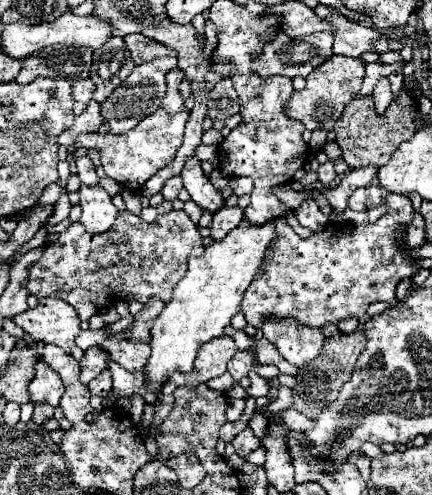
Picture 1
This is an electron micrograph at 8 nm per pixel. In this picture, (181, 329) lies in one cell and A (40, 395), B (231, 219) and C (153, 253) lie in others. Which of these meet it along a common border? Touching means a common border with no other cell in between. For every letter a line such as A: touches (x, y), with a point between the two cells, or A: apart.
A: apart
B: touches (230, 230)
C: touches (184, 273)

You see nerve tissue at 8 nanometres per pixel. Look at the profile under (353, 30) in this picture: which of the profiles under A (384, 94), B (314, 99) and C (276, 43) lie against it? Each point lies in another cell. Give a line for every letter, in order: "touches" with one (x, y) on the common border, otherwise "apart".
A: apart
B: touches (347, 56)
C: touches (333, 43)

